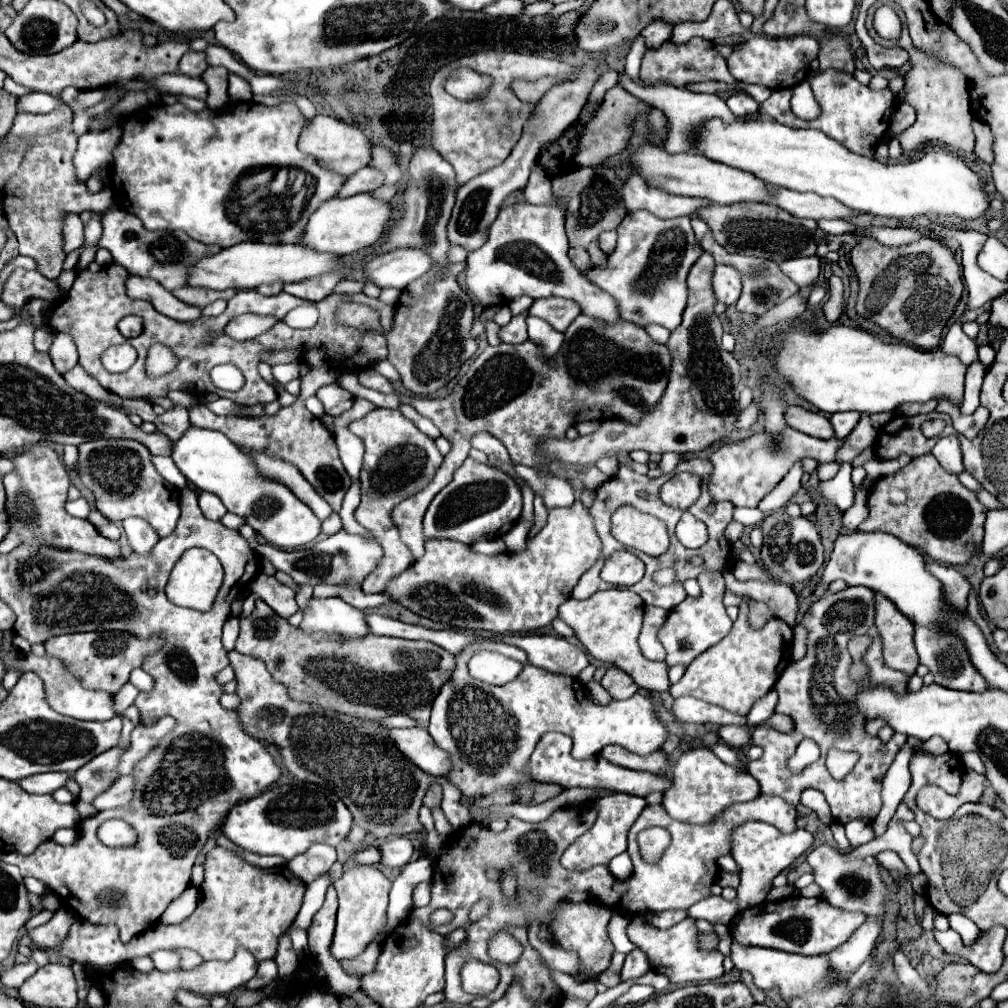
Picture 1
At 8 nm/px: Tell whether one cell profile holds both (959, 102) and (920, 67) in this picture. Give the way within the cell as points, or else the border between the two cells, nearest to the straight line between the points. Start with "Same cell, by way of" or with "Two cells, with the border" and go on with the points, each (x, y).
Same cell, by way of (936, 88)

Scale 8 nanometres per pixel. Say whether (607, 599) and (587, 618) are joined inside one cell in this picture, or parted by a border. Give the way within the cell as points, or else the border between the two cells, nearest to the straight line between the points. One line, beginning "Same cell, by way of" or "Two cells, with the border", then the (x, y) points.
Same cell, by way of (593, 611)

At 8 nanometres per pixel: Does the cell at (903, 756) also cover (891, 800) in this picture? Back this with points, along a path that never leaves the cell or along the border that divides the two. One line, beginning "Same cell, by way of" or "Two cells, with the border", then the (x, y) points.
Same cell, by way of (896, 778)

